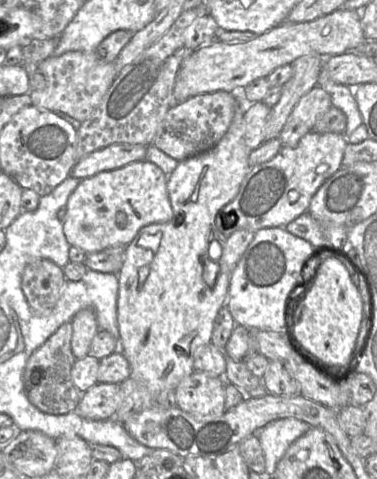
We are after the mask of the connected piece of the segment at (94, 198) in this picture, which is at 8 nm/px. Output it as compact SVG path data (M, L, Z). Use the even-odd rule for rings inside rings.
M149 161L132 162L81 180L65 206L63 231L68 243L91 254L111 246L126 246L142 227L171 221L174 211L167 180L168 175Z

